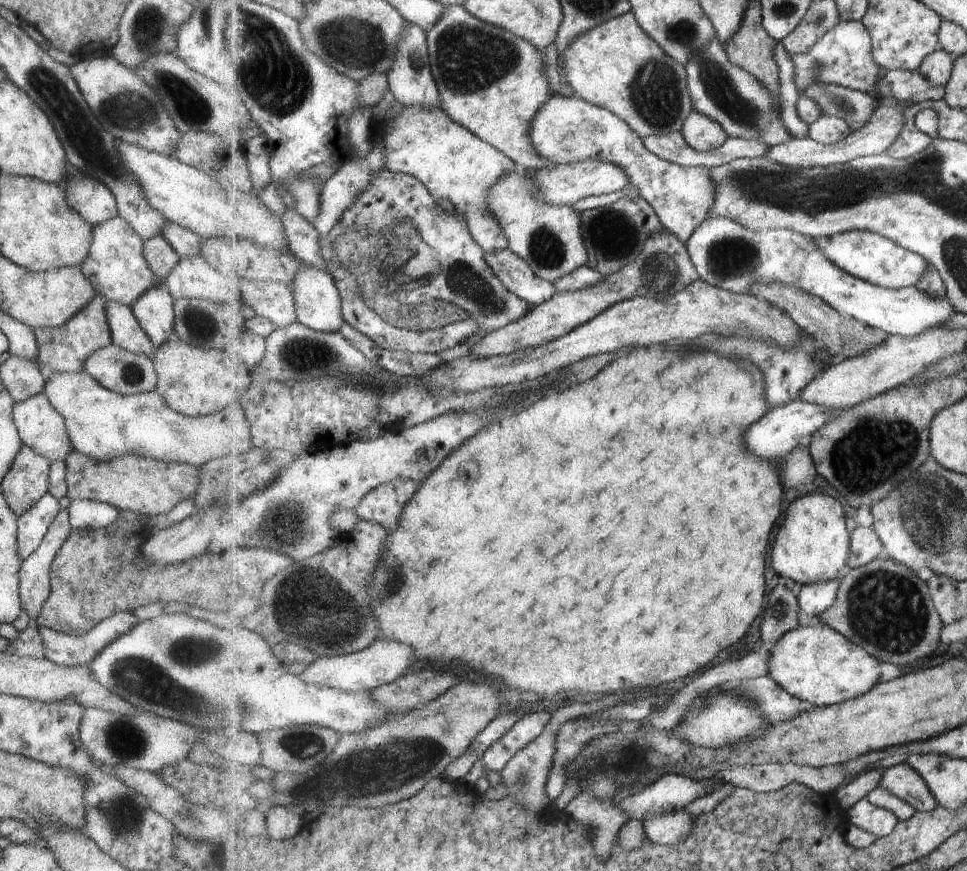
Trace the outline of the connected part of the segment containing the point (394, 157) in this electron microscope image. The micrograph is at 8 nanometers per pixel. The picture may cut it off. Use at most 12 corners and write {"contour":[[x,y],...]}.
{"contour":[[439,107],[392,119],[385,168],[452,203],[486,252],[508,249],[488,195],[516,163]]}

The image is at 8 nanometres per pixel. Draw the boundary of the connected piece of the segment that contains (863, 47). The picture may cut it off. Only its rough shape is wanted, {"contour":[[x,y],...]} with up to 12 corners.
{"contour":[[861,21],[791,55],[795,86],[822,81],[875,97],[886,67]]}

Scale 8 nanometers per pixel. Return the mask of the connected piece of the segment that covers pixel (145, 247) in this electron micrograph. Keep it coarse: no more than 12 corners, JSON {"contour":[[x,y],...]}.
{"contour":[[160,234],[142,242],[149,270],[163,281],[180,260]]}

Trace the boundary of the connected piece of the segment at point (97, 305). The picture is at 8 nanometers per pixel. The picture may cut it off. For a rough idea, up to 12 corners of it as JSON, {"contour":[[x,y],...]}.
{"contour":[[95,295],[57,327],[31,328],[47,380],[73,373],[111,343]]}

